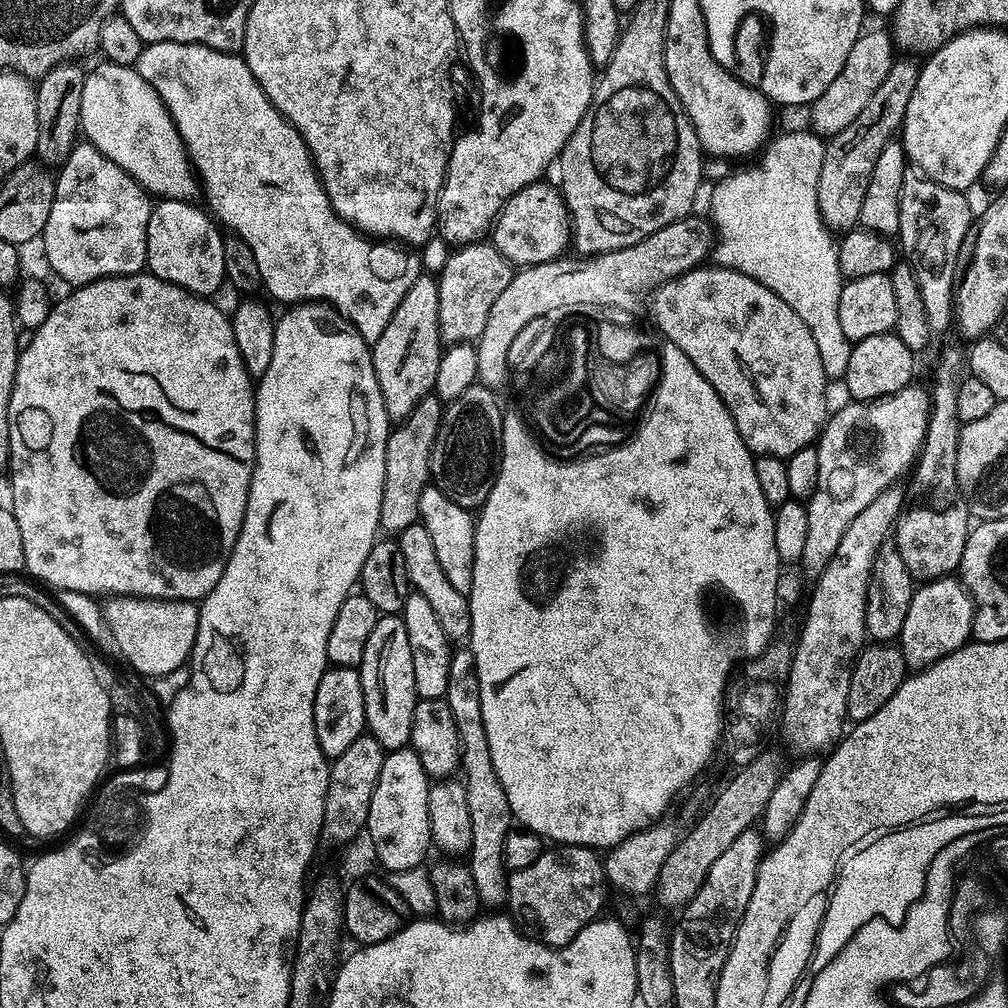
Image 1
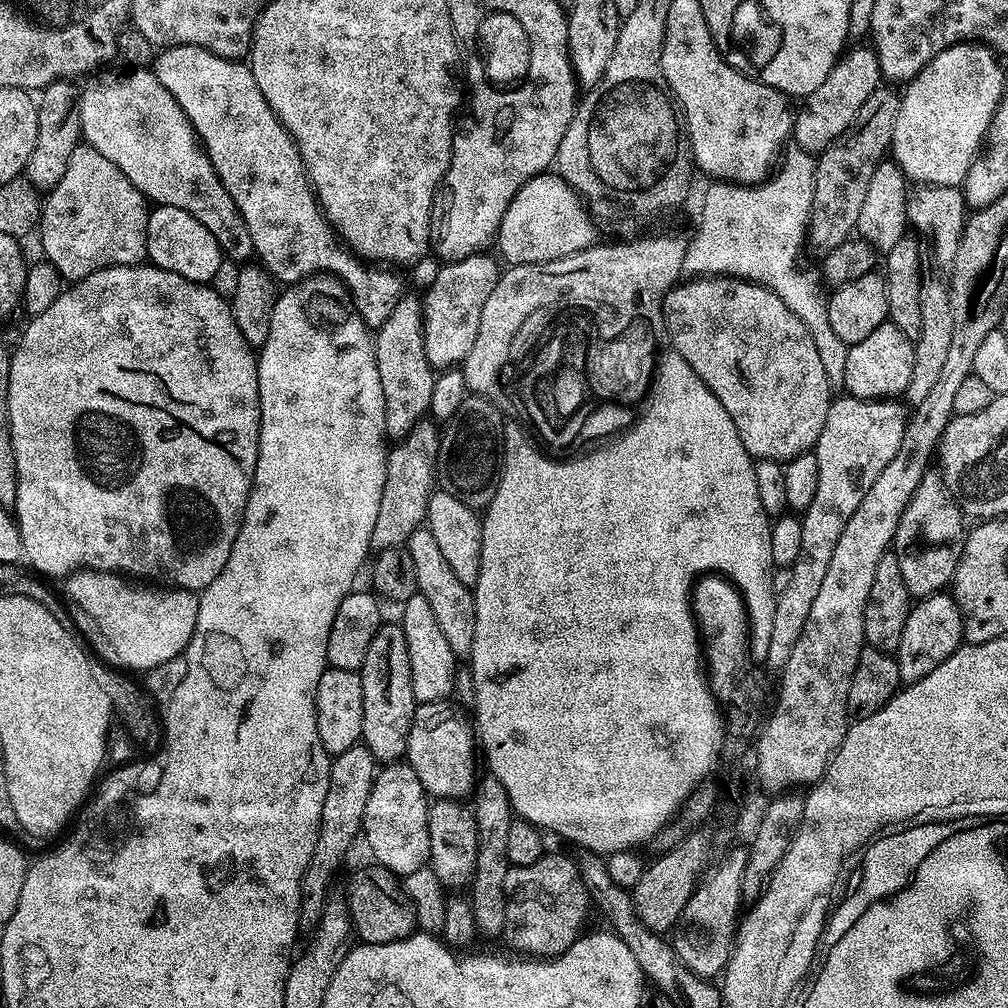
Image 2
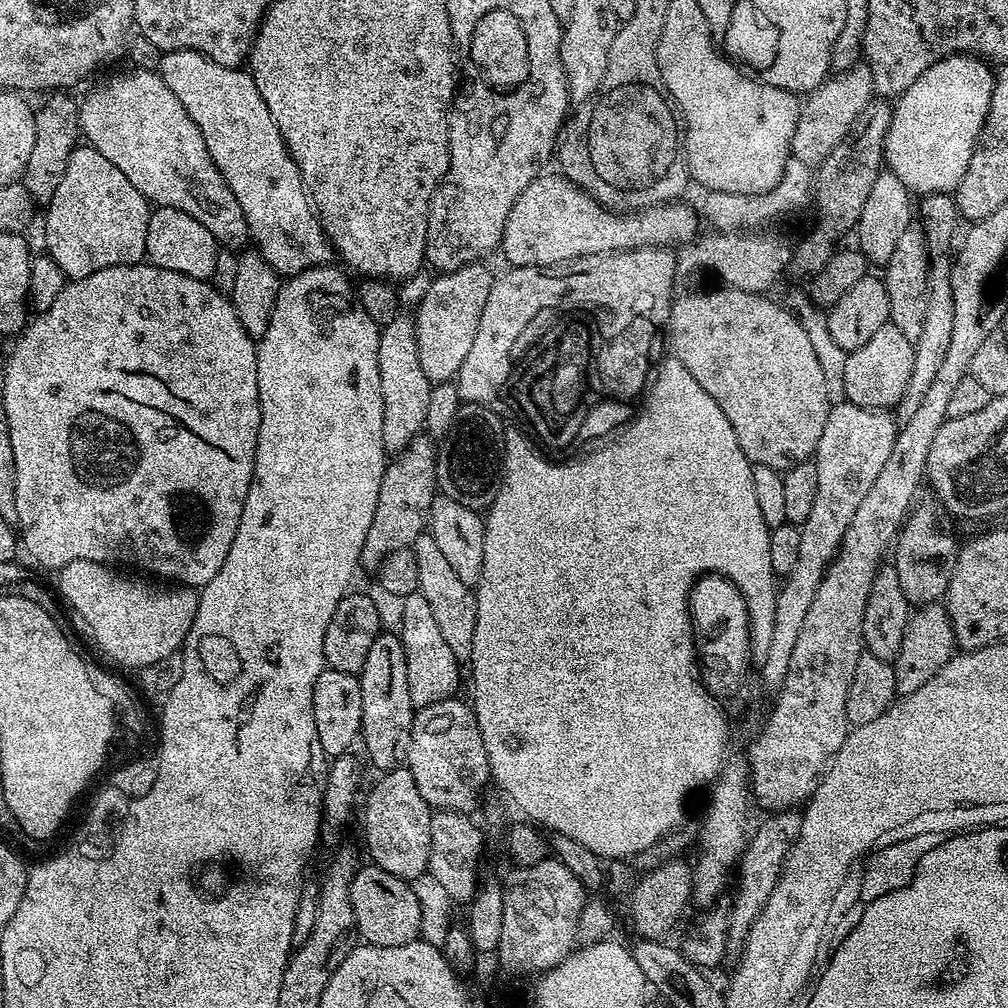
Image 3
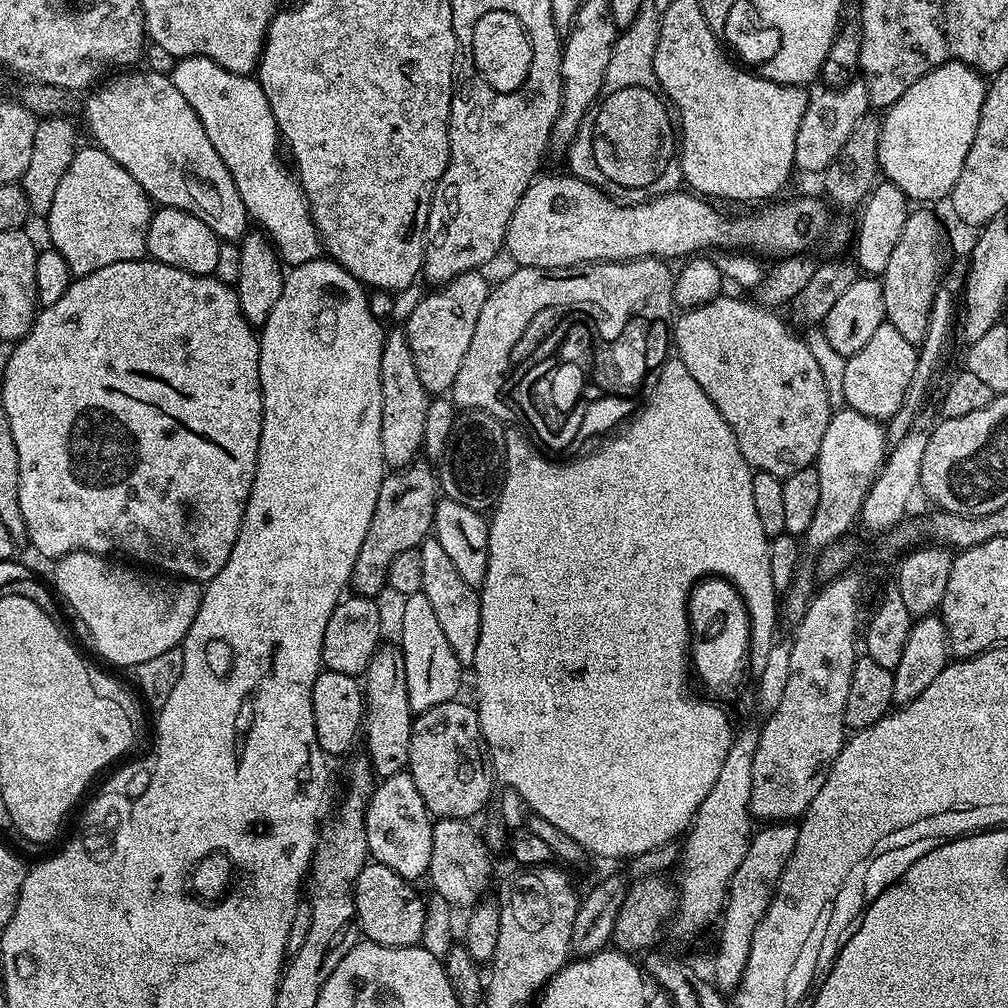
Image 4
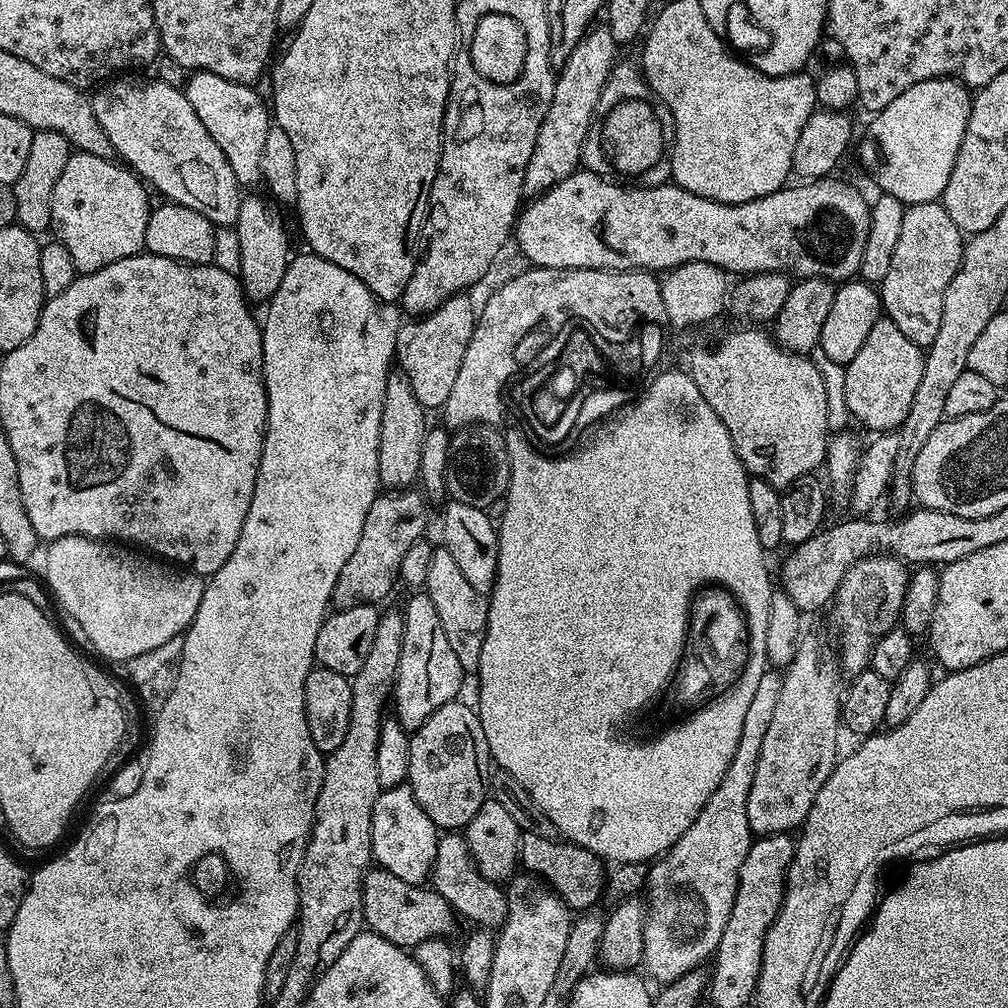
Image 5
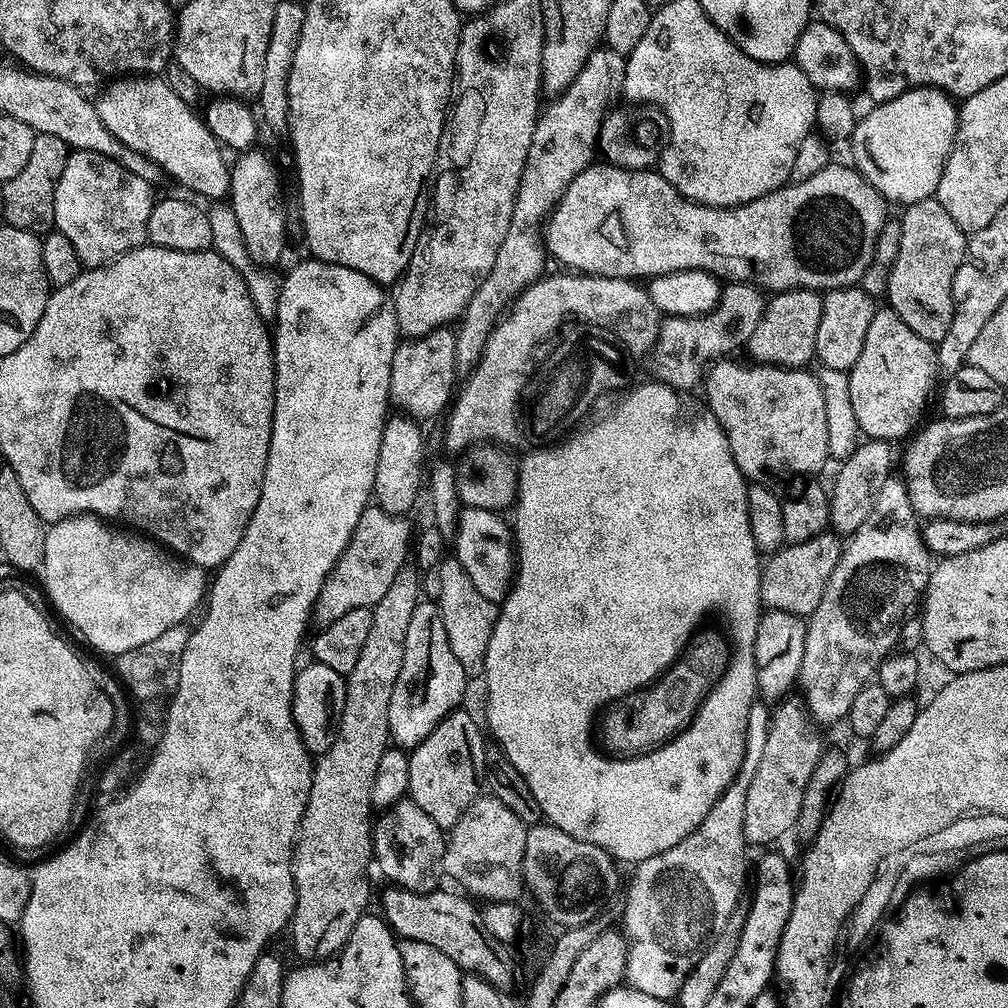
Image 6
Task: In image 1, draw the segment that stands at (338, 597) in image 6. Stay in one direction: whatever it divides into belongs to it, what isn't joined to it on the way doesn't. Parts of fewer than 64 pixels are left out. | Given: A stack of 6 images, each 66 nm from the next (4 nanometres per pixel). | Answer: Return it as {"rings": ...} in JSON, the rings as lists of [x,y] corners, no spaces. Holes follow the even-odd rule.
{"rings":[[[429,394],[420,399],[418,406],[414,406],[414,410],[406,419],[399,421],[389,431],[380,511],[380,527],[385,533],[399,534],[402,530],[406,530],[406,526],[419,521],[418,498],[422,498],[422,490],[430,484],[428,463],[432,457],[432,444],[436,441],[440,429],[440,419],[443,417],[444,408],[440,397]]]}

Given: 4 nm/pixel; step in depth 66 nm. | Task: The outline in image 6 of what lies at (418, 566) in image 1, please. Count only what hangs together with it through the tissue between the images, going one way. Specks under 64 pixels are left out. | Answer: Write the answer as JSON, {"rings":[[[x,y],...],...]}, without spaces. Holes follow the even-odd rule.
{"rings":[[[444,558],[434,572],[436,577],[436,592],[434,602],[440,607],[442,626],[446,626],[446,638],[450,642],[450,650],[454,650],[454,658],[458,658],[462,670],[470,678],[480,678],[484,675],[486,662],[486,646],[490,646],[490,634],[494,634],[497,601],[482,598],[478,590],[474,590],[474,582],[462,570],[462,566],[454,558]]]}

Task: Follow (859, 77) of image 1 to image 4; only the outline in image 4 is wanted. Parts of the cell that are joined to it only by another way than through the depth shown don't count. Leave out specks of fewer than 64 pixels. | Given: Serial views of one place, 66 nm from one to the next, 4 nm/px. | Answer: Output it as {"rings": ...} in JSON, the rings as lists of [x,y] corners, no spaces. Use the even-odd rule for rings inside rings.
{"rings":[[[857,78],[850,84],[824,90],[813,95],[806,106],[806,114],[802,114],[802,126],[798,126],[798,138],[794,142],[794,165],[804,172],[823,174],[838,158],[838,150],[846,146],[846,138],[854,130],[854,126],[863,116],[869,115],[868,91],[863,79]]]}

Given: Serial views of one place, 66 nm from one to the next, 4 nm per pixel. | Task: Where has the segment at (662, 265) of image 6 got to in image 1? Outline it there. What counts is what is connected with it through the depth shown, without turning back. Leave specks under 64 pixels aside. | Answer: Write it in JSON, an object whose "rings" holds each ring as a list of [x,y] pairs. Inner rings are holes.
{"rings":[[[537,182],[518,190],[504,204],[496,223],[490,233],[490,242],[513,266],[527,266],[529,264],[545,264],[551,260],[563,257],[565,255],[564,247],[569,247],[572,235],[572,221],[570,219],[570,206],[563,198],[563,195],[555,183],[544,184]]]}

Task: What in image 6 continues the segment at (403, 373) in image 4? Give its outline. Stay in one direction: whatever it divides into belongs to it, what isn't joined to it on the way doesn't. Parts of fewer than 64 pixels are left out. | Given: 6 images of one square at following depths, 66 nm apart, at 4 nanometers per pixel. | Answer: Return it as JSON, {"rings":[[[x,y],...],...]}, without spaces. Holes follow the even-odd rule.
{"rings":[[[389,415],[384,421],[382,446],[378,446],[378,466],[374,470],[372,495],[375,503],[395,516],[411,513],[416,499],[421,499],[422,485],[426,480],[424,464],[424,436],[420,433],[421,425],[407,415]]]}

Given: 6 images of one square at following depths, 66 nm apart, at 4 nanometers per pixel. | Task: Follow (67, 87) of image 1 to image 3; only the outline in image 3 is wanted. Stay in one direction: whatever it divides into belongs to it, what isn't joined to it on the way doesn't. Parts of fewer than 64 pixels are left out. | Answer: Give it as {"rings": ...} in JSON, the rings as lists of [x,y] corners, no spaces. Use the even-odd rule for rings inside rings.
{"rings":[[[57,91],[55,94],[49,95],[52,97],[41,108],[35,109],[34,150],[30,153],[30,162],[26,162],[22,182],[32,195],[33,201],[40,206],[47,206],[54,198],[54,190],[58,190],[63,176],[66,175],[70,154],[77,148],[82,136],[77,101],[75,99],[72,101],[68,95],[67,91]]]}

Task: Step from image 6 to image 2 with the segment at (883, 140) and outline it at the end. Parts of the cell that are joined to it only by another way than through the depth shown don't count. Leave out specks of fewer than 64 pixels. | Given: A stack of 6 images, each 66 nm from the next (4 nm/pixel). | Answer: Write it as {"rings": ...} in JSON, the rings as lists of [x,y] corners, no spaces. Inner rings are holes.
{"rings":[[[979,42],[955,44],[938,54],[913,80],[907,81],[900,97],[898,122],[890,149],[891,159],[904,171],[909,181],[917,185],[937,184],[951,188],[963,185],[970,166],[982,151],[994,114],[1006,90],[1004,72],[1000,69],[997,53]]]}

